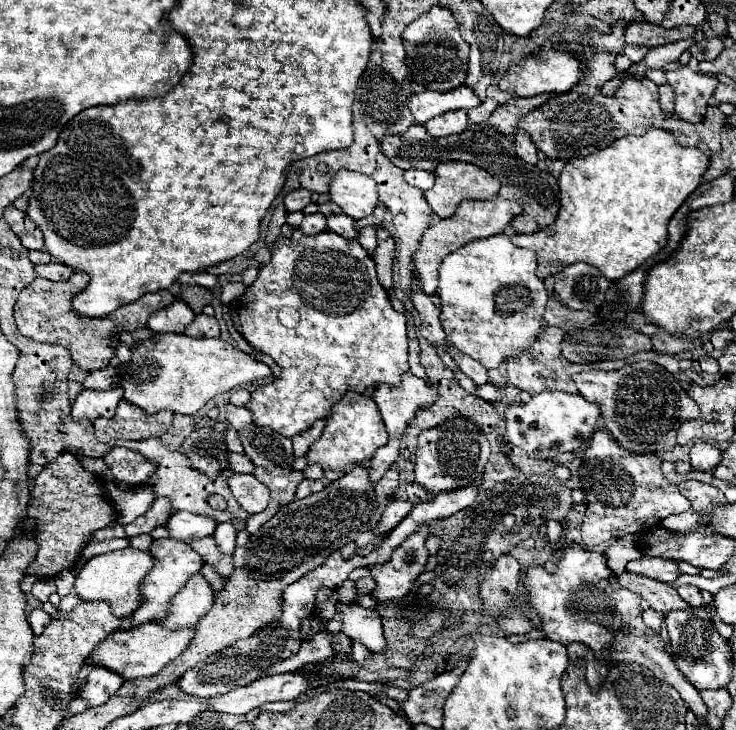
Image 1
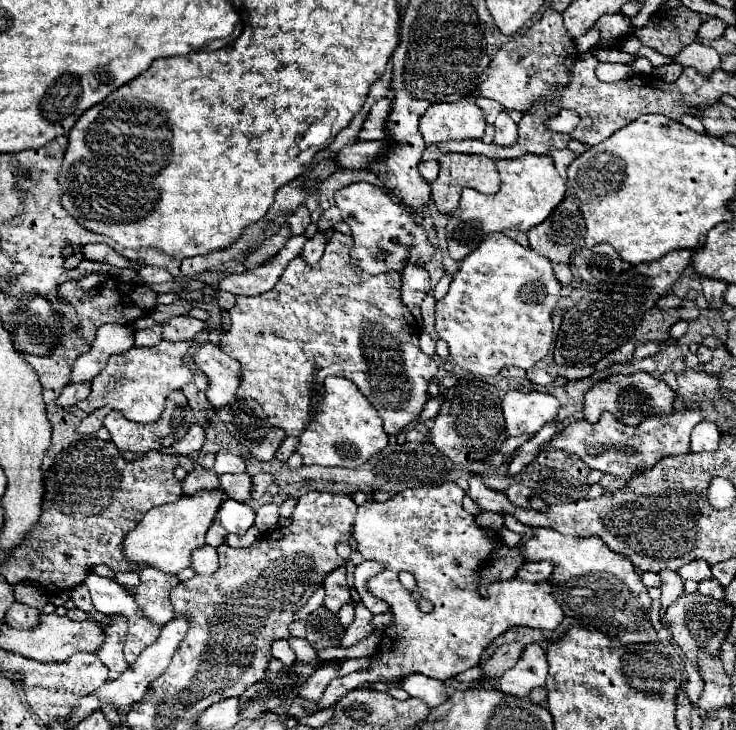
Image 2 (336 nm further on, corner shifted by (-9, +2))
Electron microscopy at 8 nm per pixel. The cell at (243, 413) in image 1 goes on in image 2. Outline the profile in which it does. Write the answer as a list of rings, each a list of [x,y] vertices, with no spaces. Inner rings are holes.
[[[207,341],[203,343],[195,355],[193,361],[197,367],[205,373],[209,385],[205,389],[207,401],[213,407],[223,407],[235,399],[235,391],[241,383],[241,367],[235,359],[227,357],[215,343]]]

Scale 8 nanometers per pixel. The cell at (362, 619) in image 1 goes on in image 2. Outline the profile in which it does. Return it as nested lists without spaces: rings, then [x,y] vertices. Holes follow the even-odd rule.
[[[343,565],[343,567],[337,567],[335,571],[331,571],[323,581],[325,607],[333,613],[337,613],[345,603],[353,603],[345,577],[347,577],[347,567]]]

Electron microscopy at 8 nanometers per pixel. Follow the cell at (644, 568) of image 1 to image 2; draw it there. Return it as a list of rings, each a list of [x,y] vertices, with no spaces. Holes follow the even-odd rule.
[[[697,559],[697,561],[693,561],[693,563],[687,563],[685,567],[679,569],[679,575],[681,575],[683,581],[693,579],[693,581],[697,581],[697,583],[713,577],[713,575],[711,575],[711,565],[705,563],[705,559]]]

